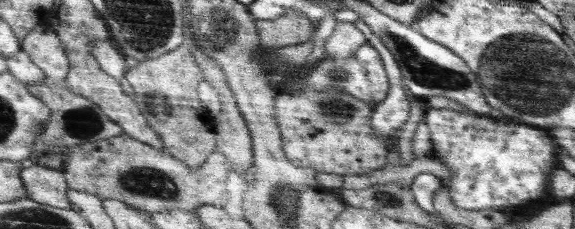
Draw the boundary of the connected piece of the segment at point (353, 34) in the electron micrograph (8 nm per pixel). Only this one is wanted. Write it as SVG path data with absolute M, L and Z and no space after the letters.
M338 22L324 44L325 55L348 58L365 43L367 41L364 34L354 26L354 23Z

